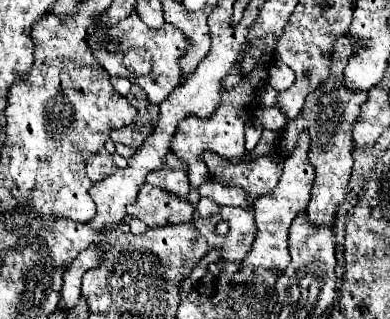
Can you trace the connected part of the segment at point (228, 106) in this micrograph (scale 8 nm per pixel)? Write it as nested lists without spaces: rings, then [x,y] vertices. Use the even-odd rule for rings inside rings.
[[[243,79],[241,85],[229,89],[223,93],[223,99],[219,103],[219,107],[215,109],[215,113],[209,119],[199,119],[197,115],[189,115],[187,119],[183,119],[175,131],[175,137],[171,141],[171,151],[175,155],[179,155],[183,161],[187,161],[189,165],[189,183],[191,187],[199,187],[201,183],[205,183],[209,179],[207,175],[207,167],[201,159],[203,151],[211,150],[218,153],[226,159],[243,157],[245,155],[245,119],[247,115],[251,115],[251,101],[257,101],[257,93],[251,87],[249,79]]]

